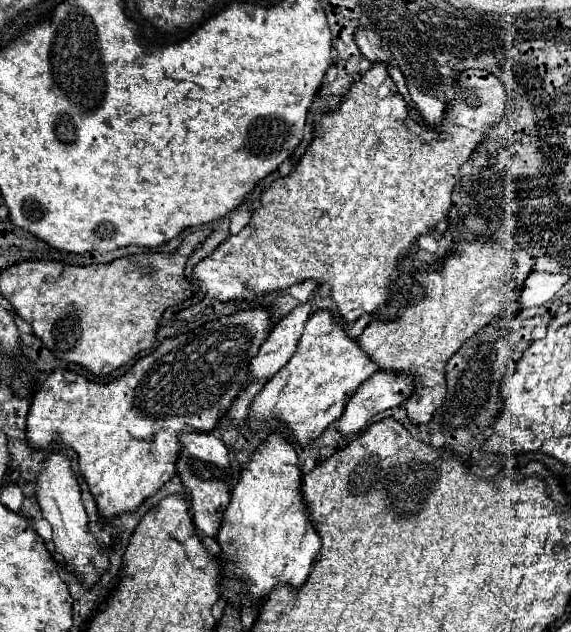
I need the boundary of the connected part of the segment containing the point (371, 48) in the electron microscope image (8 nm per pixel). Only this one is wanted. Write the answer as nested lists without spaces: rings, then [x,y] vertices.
[[[365,28],[357,30],[357,34],[355,34],[355,42],[357,42],[361,54],[363,54],[371,64],[381,62],[381,64],[387,64],[387,66],[389,66],[389,62],[391,62],[391,54],[381,46],[379,36],[377,36],[373,30],[365,30]]]

